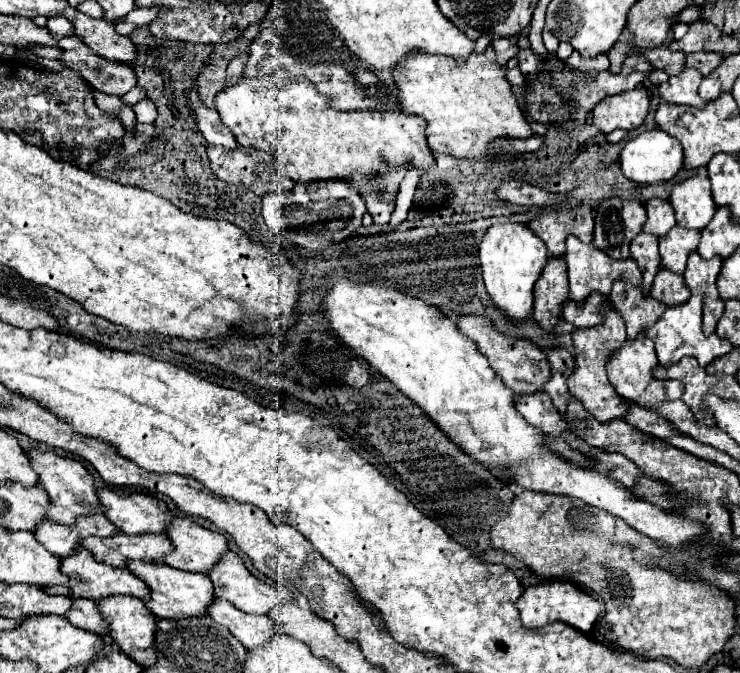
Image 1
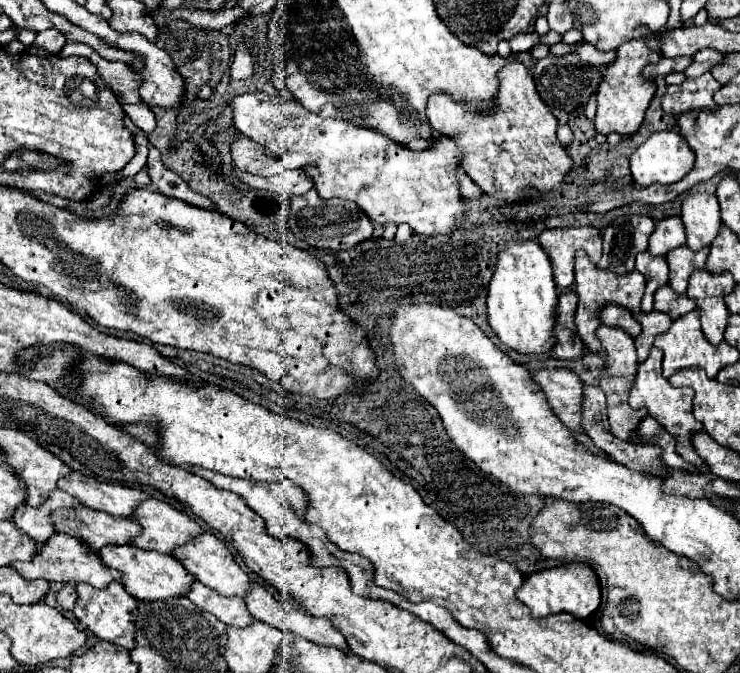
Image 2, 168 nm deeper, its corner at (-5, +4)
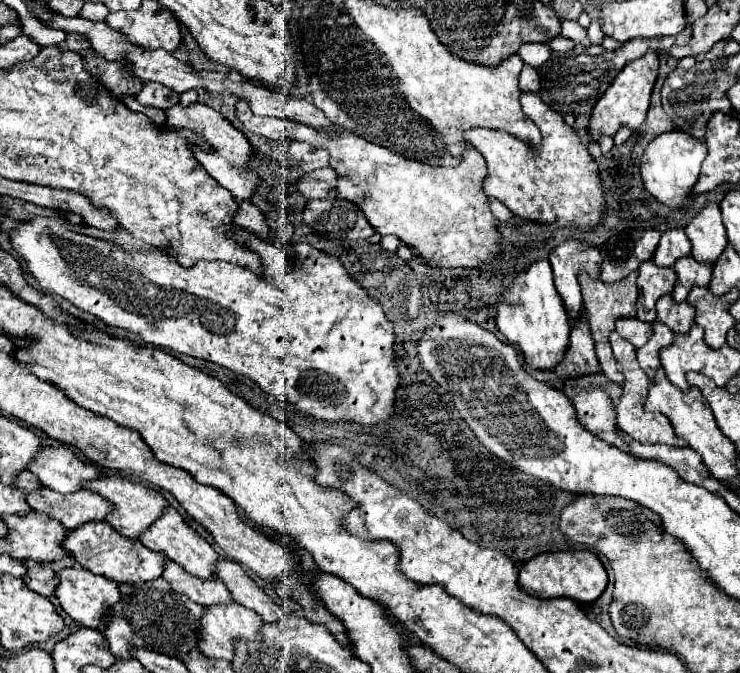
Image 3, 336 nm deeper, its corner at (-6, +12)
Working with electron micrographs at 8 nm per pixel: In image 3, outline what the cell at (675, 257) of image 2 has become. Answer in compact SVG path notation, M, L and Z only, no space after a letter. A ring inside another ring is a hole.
M692 256L678 260L678 264L674 266L678 280L676 280L676 288L672 292L672 298L676 302L684 302L690 288L694 288L694 284L698 284L700 288L708 288L710 286L710 276L712 276L712 268L708 268L706 264L698 264Z

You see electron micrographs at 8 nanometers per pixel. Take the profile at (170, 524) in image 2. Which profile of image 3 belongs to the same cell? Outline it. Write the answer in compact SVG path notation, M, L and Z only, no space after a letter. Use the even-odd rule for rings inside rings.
M100 476L98 480L94 480L94 484L90 484L90 492L98 492L102 498L114 504L114 512L110 512L106 520L116 532L126 538L138 538L140 532L144 532L156 518L160 518L162 510L168 506L168 502L156 490L150 490L138 482L124 480L120 476Z

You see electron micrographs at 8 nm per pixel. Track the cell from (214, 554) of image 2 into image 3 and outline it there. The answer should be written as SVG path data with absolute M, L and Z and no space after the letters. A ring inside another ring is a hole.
M170 506L166 508L166 512L162 512L162 516L150 526L146 528L146 532L142 532L142 536L138 536L138 540L154 552L162 552L166 558L170 558L172 562L176 562L178 566L182 566L186 572L190 572L192 576L198 578L212 578L214 572L214 564L218 560L218 554L212 550L212 546L200 538L184 520L182 516Z

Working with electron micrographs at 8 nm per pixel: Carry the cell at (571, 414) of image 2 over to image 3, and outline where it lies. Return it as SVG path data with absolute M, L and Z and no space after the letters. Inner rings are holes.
M592 388L572 398L572 404L578 412L578 420L586 430L596 434L600 440L614 444L616 448L626 452L626 444L618 440L618 422L616 422L616 406L608 398L606 392Z

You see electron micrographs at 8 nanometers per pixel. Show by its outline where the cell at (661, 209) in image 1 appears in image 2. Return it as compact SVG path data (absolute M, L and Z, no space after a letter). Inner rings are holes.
M665 216L665 220L655 222L655 230L649 236L649 252L655 256L665 256L669 250L685 244L685 228L679 216Z

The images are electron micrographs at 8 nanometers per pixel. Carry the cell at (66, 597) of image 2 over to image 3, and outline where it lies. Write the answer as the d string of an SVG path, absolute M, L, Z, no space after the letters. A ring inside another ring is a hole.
M24 560L24 566L26 566L26 576L22 576L24 584L38 592L40 596L52 596L54 594L54 588L58 584L58 578L54 576L54 570L44 566L44 564L38 564L34 560Z

